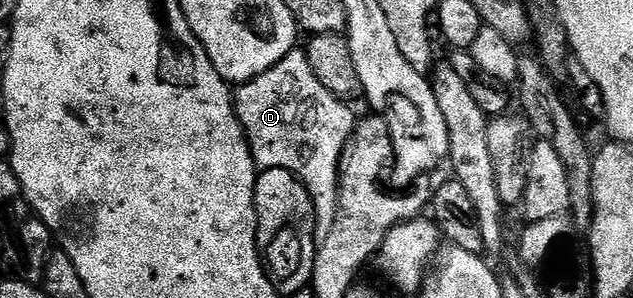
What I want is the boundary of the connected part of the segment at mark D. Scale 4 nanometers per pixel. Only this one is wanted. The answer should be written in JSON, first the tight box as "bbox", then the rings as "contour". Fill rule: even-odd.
{"bbox":[235,47,355,237],"contour":[[[294,47],[263,75],[240,82],[235,89],[235,104],[258,170],[291,171],[305,182],[315,207],[317,236],[325,237],[337,210],[337,165],[355,124],[350,106],[319,83],[301,47]]]}

